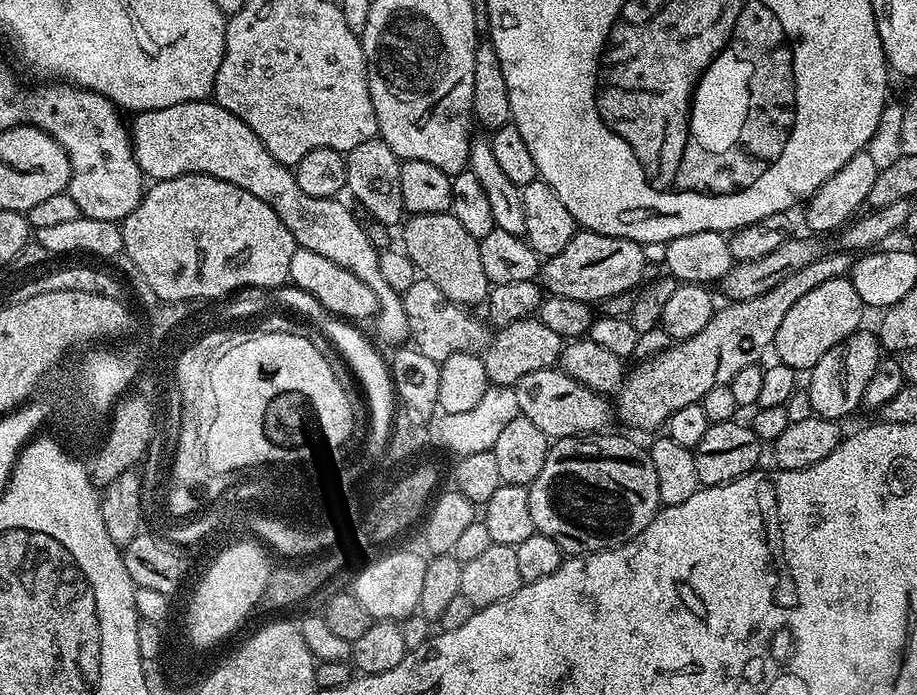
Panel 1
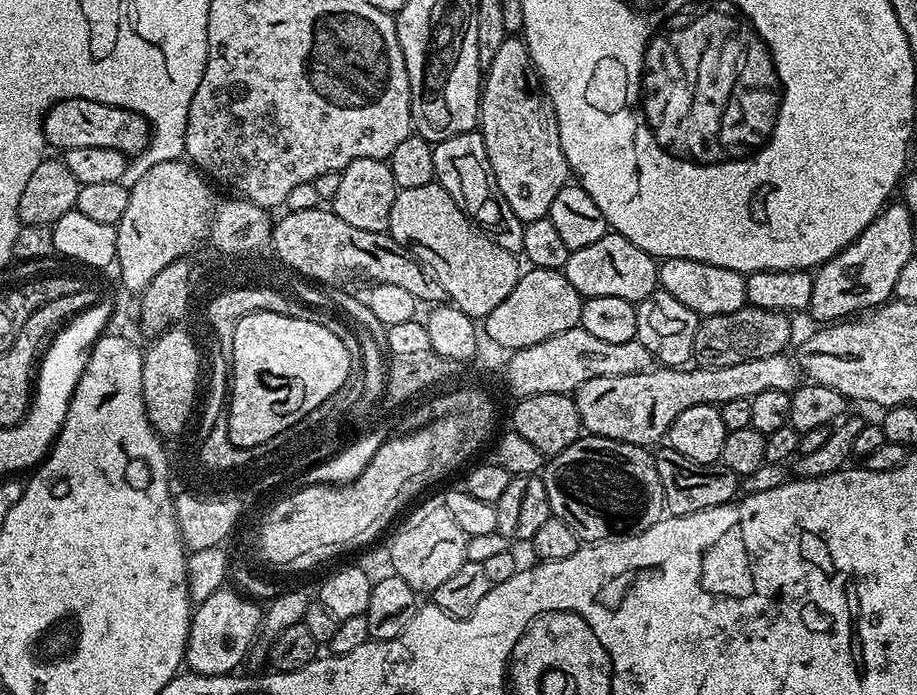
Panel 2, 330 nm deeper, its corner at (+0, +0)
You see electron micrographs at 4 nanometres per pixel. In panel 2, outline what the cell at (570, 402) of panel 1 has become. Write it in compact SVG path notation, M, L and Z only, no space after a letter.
M788 354L758 358L754 362L738 362L738 366L725 368L702 368L688 366L669 368L656 366L638 374L622 374L618 378L590 378L590 382L582 382L582 386L574 393L576 412L580 416L580 427L585 433L611 440L621 440L627 444L652 446L655 440L663 441L667 437L670 426L682 410L690 410L690 406L699 404L722 405L734 398L751 400L753 396L762 394L762 390L782 390L791 393L802 383L799 363Z

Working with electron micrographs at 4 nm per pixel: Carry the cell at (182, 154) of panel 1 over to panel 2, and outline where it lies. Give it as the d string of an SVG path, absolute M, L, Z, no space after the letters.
M70 98L58 102L44 118L44 139L59 150L78 146L98 146L118 150L129 158L139 157L148 147L150 129L142 114L118 106L106 106L82 98Z

